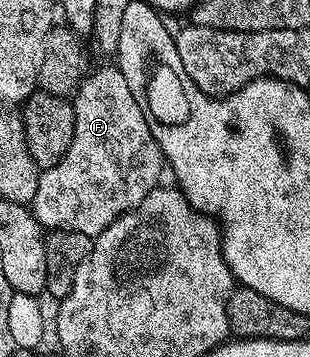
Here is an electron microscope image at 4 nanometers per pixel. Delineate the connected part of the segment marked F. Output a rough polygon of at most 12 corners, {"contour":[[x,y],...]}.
{"contour":[[119,66],[71,96],[74,141],[41,170],[41,227],[101,235],[166,160]]}

